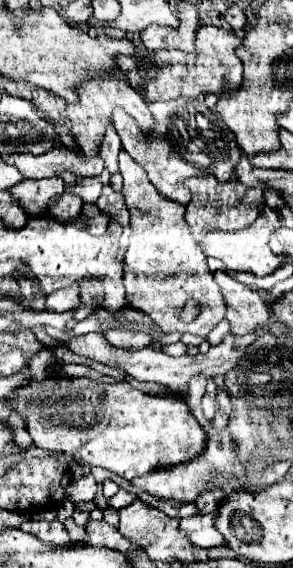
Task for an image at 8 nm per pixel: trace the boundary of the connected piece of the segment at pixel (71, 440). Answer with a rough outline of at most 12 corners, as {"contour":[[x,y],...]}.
{"contour":[[102,385],[94,425],[44,449],[132,481],[194,459],[206,433],[178,397]]}

